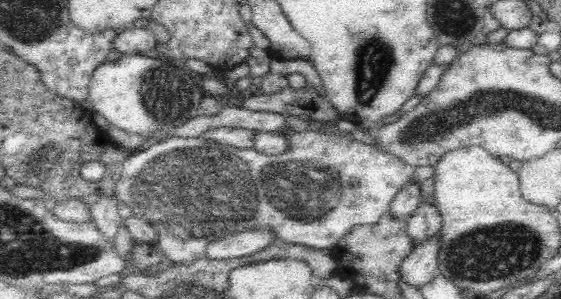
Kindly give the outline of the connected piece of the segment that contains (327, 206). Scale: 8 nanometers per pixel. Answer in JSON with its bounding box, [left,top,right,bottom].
[115,129,414,265]

